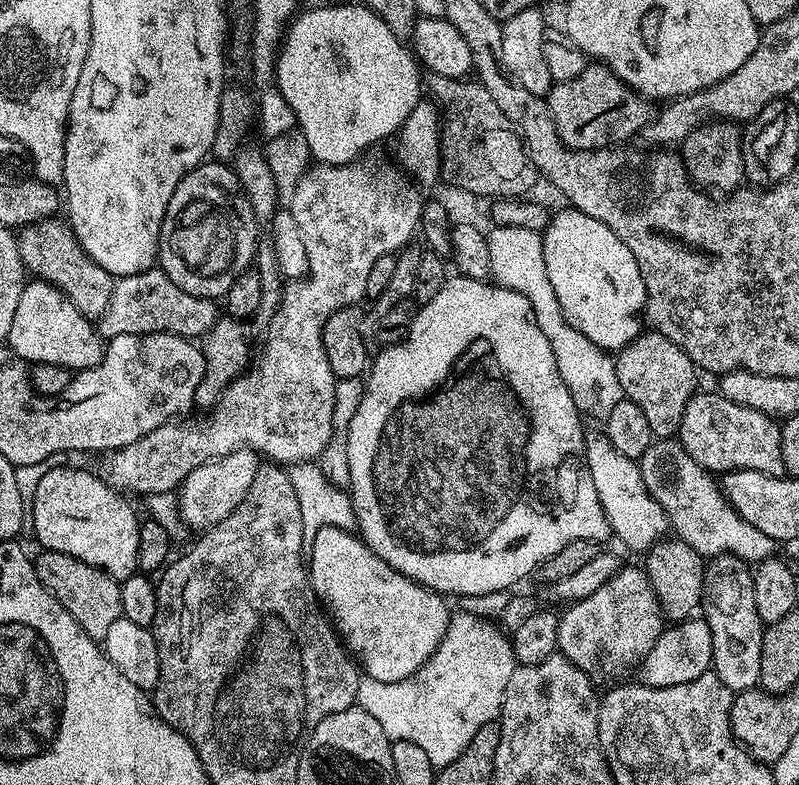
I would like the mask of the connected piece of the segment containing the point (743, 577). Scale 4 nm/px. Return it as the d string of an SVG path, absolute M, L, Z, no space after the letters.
M717 556L707 565L704 573L702 618L710 626L714 642L711 671L732 693L745 692L757 687L762 670L762 638L765 625L758 618L754 606L753 569L737 556Z

